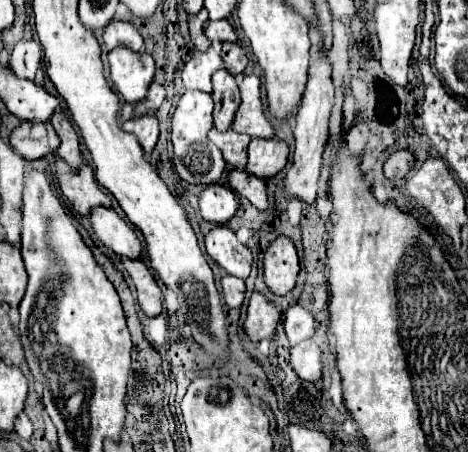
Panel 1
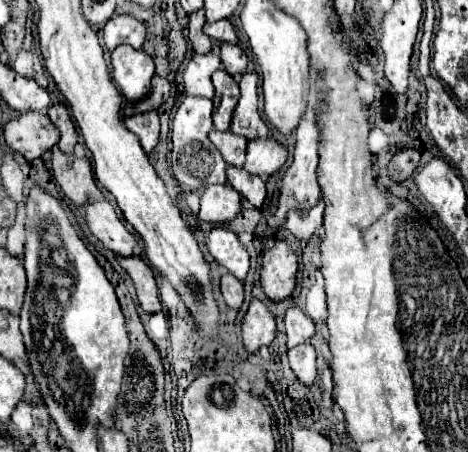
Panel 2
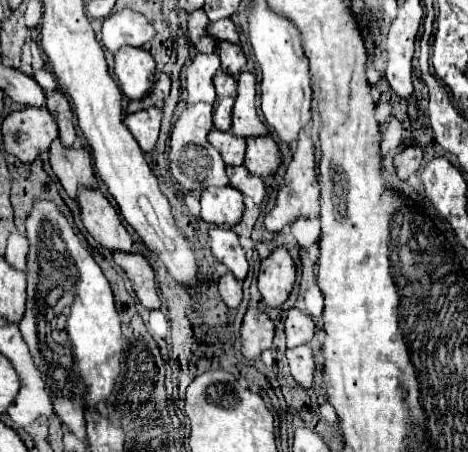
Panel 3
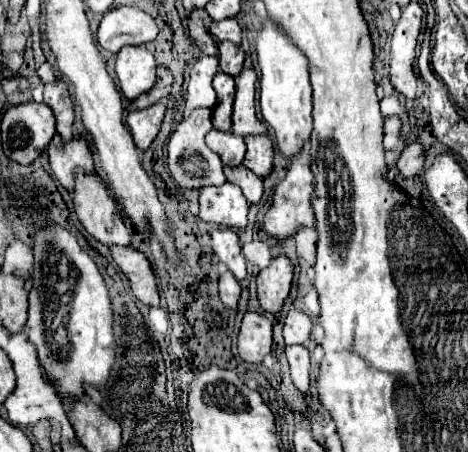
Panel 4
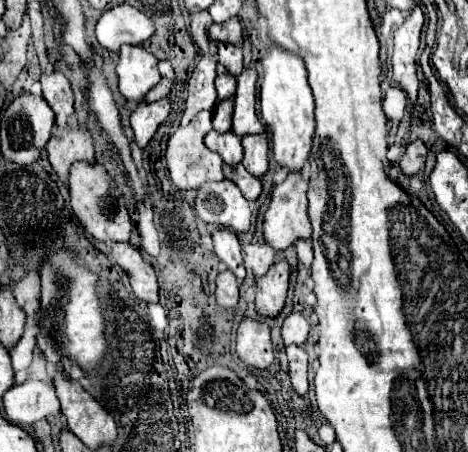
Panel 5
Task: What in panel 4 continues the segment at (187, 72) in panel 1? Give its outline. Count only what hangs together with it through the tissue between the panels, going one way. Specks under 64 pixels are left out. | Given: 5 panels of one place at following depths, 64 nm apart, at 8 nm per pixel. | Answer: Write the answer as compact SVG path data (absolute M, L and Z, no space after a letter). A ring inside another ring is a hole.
M200 56L190 70L188 88L186 88L186 108L184 116L196 108L214 108L216 92L212 88L212 78L218 72L216 56Z

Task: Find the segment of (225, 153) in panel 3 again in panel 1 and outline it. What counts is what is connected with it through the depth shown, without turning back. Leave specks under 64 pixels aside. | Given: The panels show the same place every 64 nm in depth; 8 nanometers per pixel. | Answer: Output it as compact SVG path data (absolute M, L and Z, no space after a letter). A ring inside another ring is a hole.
M212 128L208 138L210 138L210 142L214 142L218 146L226 164L238 166L238 168L242 168L246 164L246 148L248 148L248 142L250 142L248 136L236 134L234 130L218 132L216 128Z

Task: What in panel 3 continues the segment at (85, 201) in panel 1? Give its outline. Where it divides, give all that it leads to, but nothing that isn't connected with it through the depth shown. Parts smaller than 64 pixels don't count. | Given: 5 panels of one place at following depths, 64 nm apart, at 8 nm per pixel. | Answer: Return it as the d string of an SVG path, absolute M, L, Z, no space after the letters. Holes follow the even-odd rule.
M58 138L50 144L50 166L58 182L64 186L66 194L70 198L76 198L78 186L98 186L94 168L92 168L92 156L86 148L74 148L64 146Z

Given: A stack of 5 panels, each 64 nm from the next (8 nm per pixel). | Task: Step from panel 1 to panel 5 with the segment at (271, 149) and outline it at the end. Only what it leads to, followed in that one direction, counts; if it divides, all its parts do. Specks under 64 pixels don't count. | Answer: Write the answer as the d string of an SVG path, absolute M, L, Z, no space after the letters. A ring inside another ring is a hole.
M266 134L256 136L242 136L242 148L244 148L244 160L242 164L248 166L248 172L254 176L262 176L268 170L268 138Z

